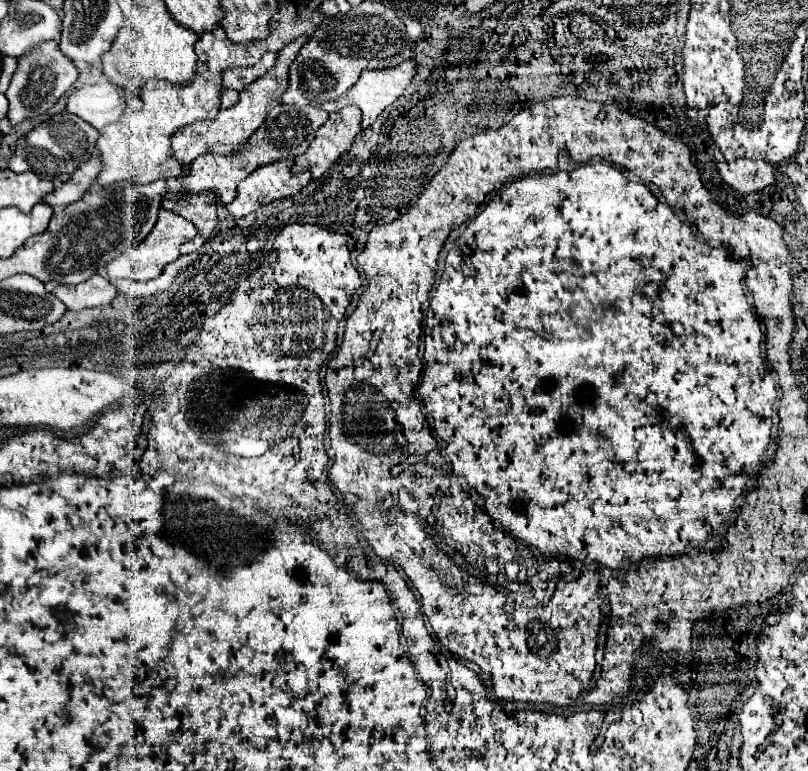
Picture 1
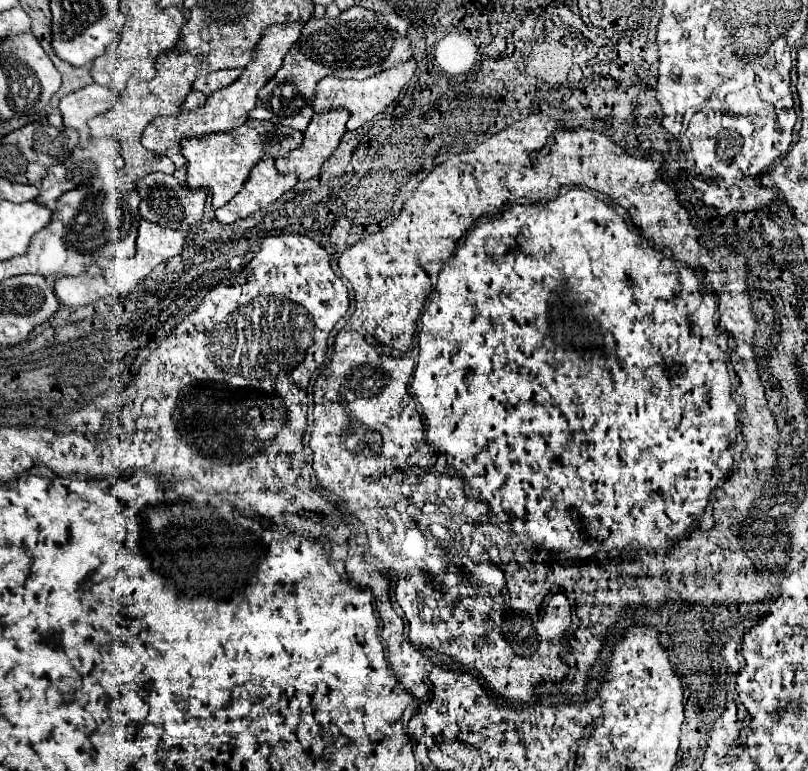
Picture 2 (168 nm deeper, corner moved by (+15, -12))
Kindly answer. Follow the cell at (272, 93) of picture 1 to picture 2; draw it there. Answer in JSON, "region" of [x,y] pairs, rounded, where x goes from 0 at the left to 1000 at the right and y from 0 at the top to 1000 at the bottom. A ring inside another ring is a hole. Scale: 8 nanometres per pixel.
{"region":[[[350,30],[350,32],[335,32],[325,40],[323,51],[318,53],[318,64],[316,71],[311,77],[311,82],[303,87],[303,92],[296,97],[293,105],[288,105],[283,113],[276,113],[274,118],[266,118],[264,123],[256,126],[254,136],[236,141],[236,144],[222,144],[219,149],[209,149],[209,152],[194,152],[189,154],[189,160],[184,160],[184,165],[179,165],[177,175],[175,175],[175,185],[179,193],[207,201],[217,217],[226,217],[226,201],[224,201],[224,188],[222,180],[226,178],[239,178],[239,175],[251,175],[251,173],[264,173],[264,170],[283,170],[291,167],[296,162],[303,160],[306,147],[316,139],[318,131],[318,118],[343,95],[343,89],[350,82],[350,74],[355,69],[355,56],[365,56],[373,45],[373,35],[375,30]]]}

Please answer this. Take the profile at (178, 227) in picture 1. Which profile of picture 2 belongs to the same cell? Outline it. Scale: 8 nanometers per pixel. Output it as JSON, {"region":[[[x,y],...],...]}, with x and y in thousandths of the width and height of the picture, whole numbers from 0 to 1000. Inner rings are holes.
{"region":[[[175,287],[172,289],[172,305],[170,305],[170,328],[155,341],[155,344],[146,344],[144,340],[142,349],[132,351],[132,364],[137,367],[137,372],[155,383],[160,380],[179,357],[184,357],[197,341],[222,331],[226,326],[226,318],[229,318],[229,310],[231,310],[231,300],[217,300],[217,297],[204,297],[199,292],[192,292],[192,289],[184,289],[184,287]]]}

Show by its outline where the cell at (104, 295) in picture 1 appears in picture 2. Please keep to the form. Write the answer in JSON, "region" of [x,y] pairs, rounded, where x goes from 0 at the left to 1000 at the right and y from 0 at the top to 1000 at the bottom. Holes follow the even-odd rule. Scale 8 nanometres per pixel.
{"region":[[[113,341],[105,354],[93,357],[93,359],[73,359],[68,364],[68,380],[78,396],[110,396],[120,388],[135,385],[137,372],[120,341]]]}

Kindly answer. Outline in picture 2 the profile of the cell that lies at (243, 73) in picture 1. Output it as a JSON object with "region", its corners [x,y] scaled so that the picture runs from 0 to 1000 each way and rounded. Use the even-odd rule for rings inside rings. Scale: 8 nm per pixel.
{"region":[[[276,89],[276,92],[264,92],[254,100],[244,100],[239,105],[239,115],[241,118],[249,118],[254,123],[261,123],[264,118],[274,115],[274,113],[281,113],[283,108],[288,108],[296,97],[298,97],[301,89]]]}

